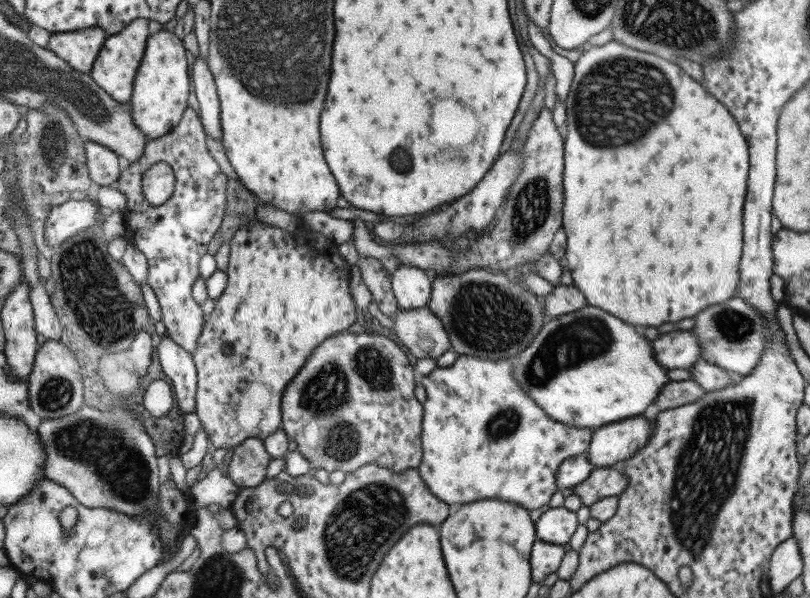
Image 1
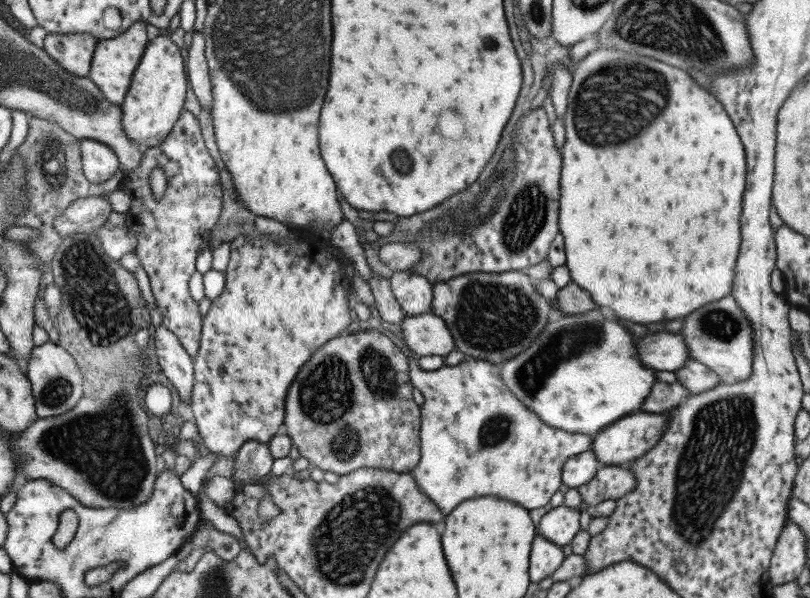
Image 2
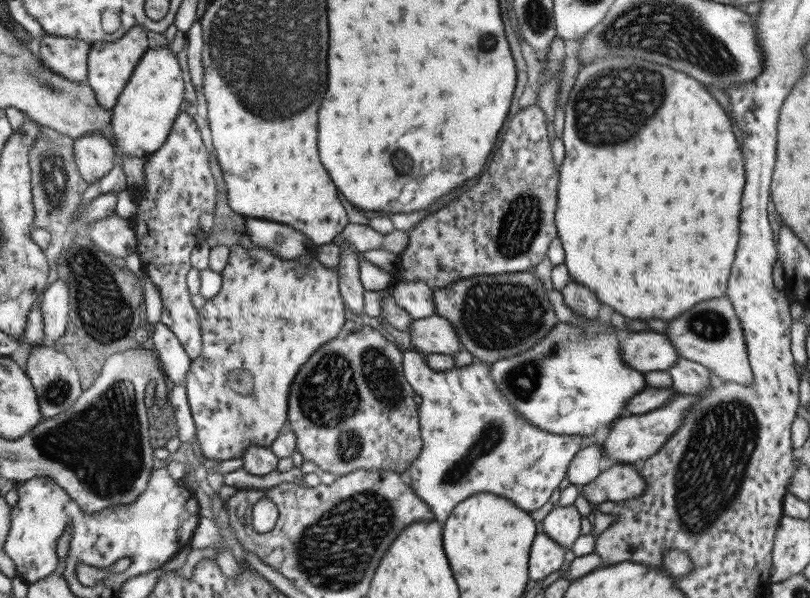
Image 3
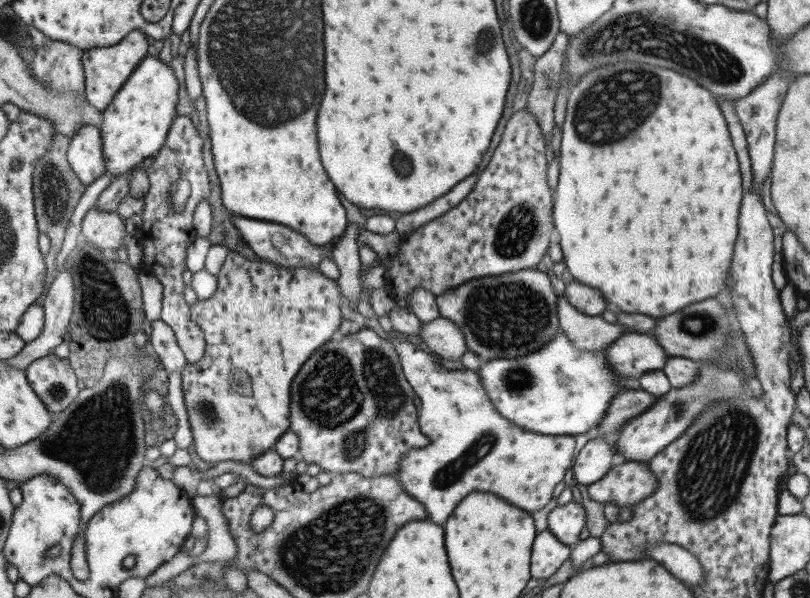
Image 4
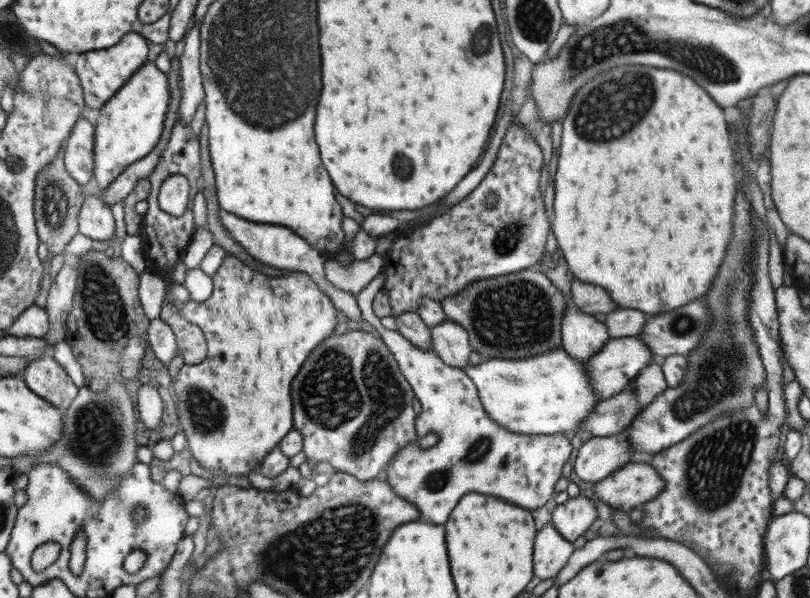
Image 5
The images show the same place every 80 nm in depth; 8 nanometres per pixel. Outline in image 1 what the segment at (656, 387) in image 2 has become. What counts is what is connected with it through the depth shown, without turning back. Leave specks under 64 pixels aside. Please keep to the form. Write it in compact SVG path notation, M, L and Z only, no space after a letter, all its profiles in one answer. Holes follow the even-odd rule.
M690 378L683 381L667 381L662 384L652 403L659 411L667 410L682 404L689 404L703 393L707 394L707 391L703 390L698 382Z

